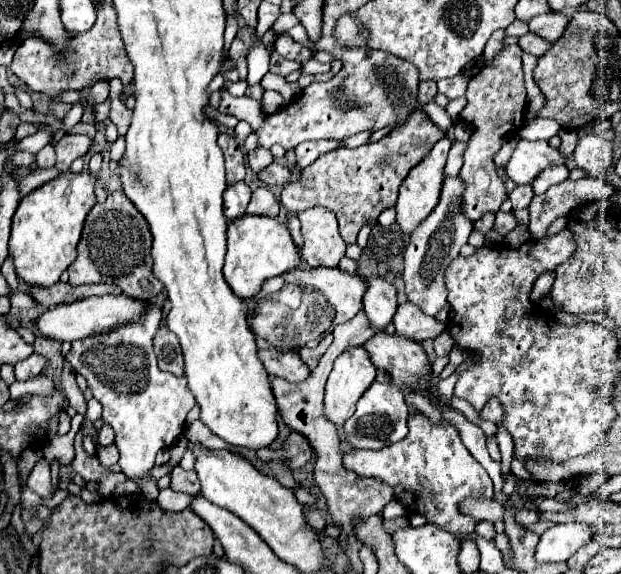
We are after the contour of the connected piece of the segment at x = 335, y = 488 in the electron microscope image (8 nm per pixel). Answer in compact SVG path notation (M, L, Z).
M359 312L353 320L337 326L333 330L333 344L327 348L327 352L323 354L323 358L319 360L317 368L309 374L307 380L303 382L287 382L281 378L275 378L273 382L273 394L277 396L277 406L281 410L283 422L295 430L301 432L313 446L313 450L317 452L317 462L315 462L315 480L321 488L321 494L325 496L327 502L327 510L333 518L333 524L339 526L343 532L347 532L349 536L355 536L357 530L357 522L359 520L367 520L373 514L379 514L387 502L393 500L393 490L387 484L381 484L381 480L373 480L373 478L363 478L363 476L355 476L353 472L345 470L341 464L341 448L339 448L339 434L333 426L331 420L325 418L325 406L323 406L323 396L325 396L325 382L327 376L333 368L335 358L349 346L357 344L365 344L371 336L373 336L373 328L369 324L369 320L365 320L365 314Z

